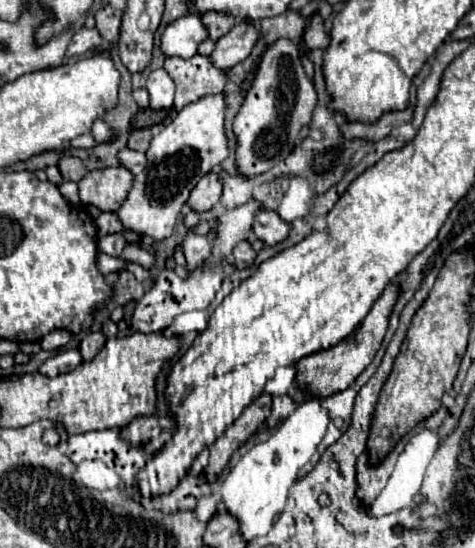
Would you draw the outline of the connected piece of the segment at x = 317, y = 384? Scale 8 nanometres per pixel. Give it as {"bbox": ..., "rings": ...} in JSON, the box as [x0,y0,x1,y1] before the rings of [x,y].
{"bbox":[296,284,402,398],"rings":[[[388,284],[386,290],[382,292],[382,296],[374,302],[368,316],[348,338],[340,340],[336,346],[332,346],[328,350],[320,350],[320,352],[314,352],[314,354],[302,358],[298,362],[298,372],[296,372],[298,382],[302,386],[306,386],[318,398],[326,398],[330,394],[336,394],[338,390],[346,390],[346,386],[350,386],[350,382],[354,382],[354,378],[374,360],[374,356],[382,344],[382,338],[388,330],[388,320],[398,302],[400,292],[402,292],[400,284]]]}

